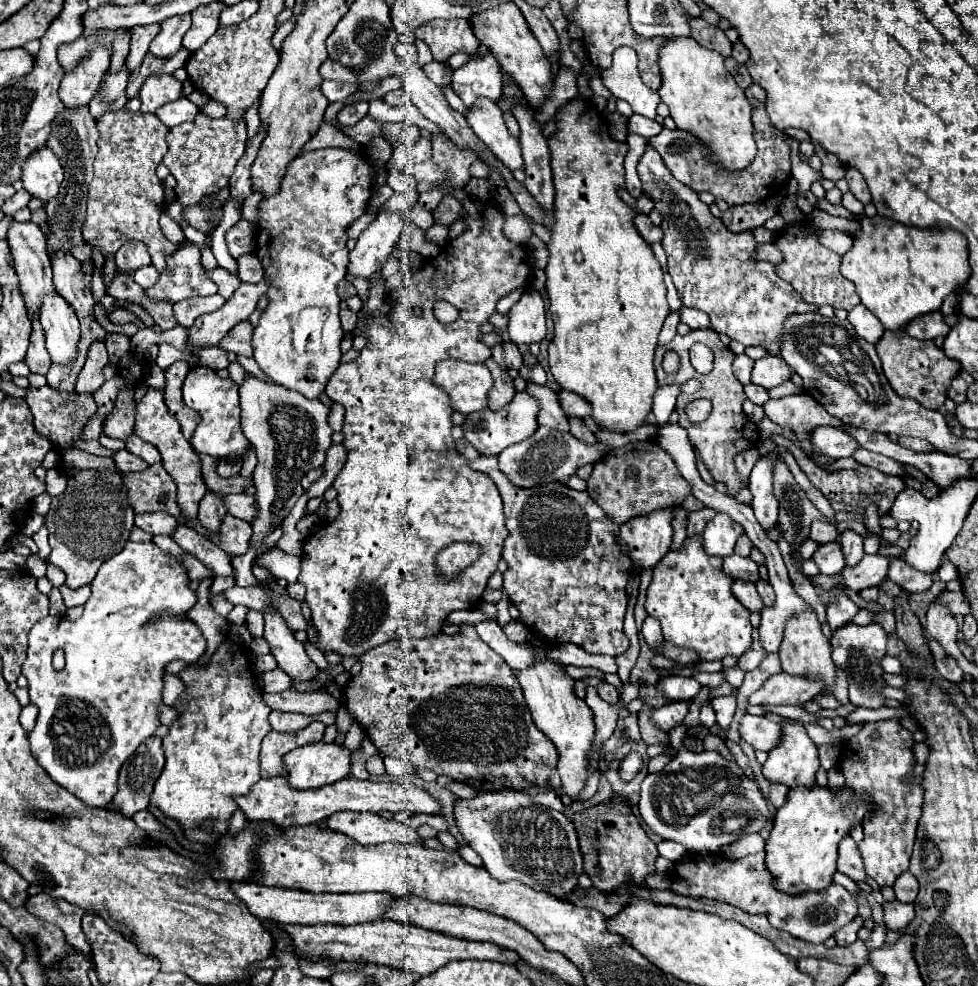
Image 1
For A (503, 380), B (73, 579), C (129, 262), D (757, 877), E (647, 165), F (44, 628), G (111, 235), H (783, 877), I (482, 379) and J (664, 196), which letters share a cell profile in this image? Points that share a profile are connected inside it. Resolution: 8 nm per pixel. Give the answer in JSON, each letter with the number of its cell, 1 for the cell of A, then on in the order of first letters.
{"A":1,"B":2,"C":3,"D":4,"E":5,"F":6,"G":7,"H":8,"I":9,"J":5}

